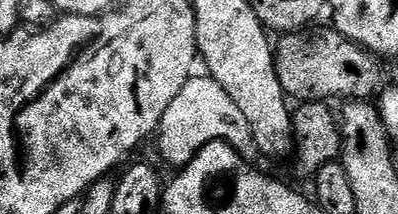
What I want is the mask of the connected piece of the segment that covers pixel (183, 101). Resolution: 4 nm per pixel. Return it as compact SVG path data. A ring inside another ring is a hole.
M197 74L186 82L183 90L179 90L179 98L167 106L167 114L163 114L156 140L158 139L157 148L161 151L162 158L173 170L180 170L191 162L197 151L211 142L222 140L241 150L252 138L247 118L243 118L243 110L231 102L231 94L227 94L227 90L223 90L223 86L219 86L219 82L215 82L212 76Z

